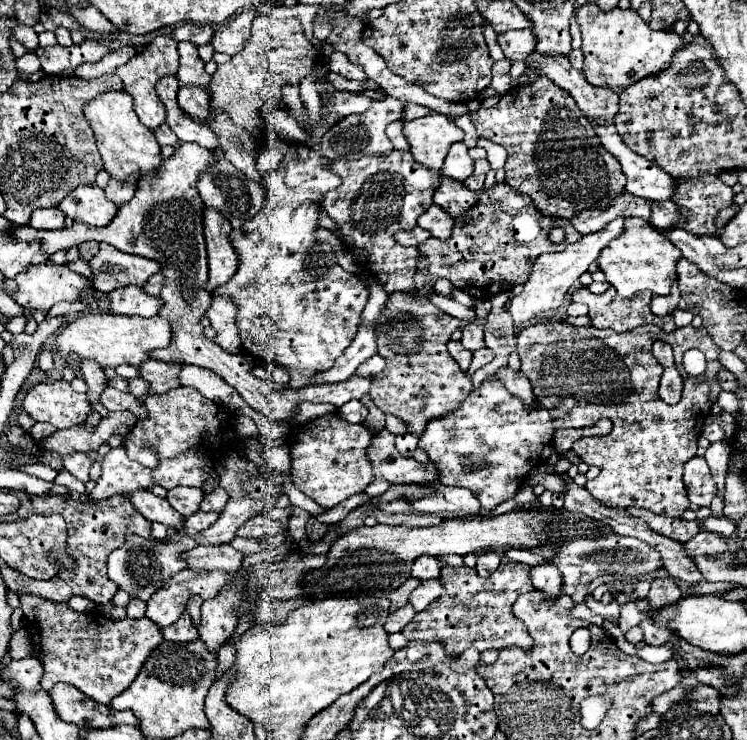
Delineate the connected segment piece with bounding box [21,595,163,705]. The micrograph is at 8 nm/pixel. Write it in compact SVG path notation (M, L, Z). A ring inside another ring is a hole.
M21 595L21 609L27 627L31 625L28 632L33 643L33 656L45 667L41 679L43 689L49 691L57 681L63 681L103 705L109 705L115 695L131 685L151 651L163 641L161 629L145 617L123 617L115 621L97 613L77 613L67 603L53 603L33 595ZM34 630L39 637L41 654L36 654ZM51 655L55 655L55 659L51 659Z

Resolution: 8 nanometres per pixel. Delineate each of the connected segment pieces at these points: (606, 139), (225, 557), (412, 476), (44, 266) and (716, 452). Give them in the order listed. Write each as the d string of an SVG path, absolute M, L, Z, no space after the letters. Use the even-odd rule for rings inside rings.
M589 119L593 125L597 137L601 139L601 145L621 163L621 171L627 177L625 191L637 197L645 197L651 201L667 201L675 193L675 181L669 173L661 171L653 161L643 159L641 155L629 151L625 143L621 143L621 137L617 135L613 123L599 125L593 119Z
M219 543L219 545L199 545L185 555L181 555L187 561L187 567L193 571L237 571L243 563L243 553L237 551L231 543Z
M381 429L373 435L373 443L367 451L369 463L373 463L375 477L387 479L391 485L411 485L421 481L433 481L439 479L437 467L429 463L423 467L413 457L403 457L393 443L393 433L387 429Z
M49 259L49 263L37 263L37 267L29 267L29 271L23 271L21 275L15 275L13 279L3 279L1 281L3 291L9 291L9 295L25 309L43 309L49 311L55 303L59 301L79 301L81 291L87 287L87 279L73 273L67 265L57 265Z
M721 439L721 441L715 441L709 445L707 453L705 453L705 459L709 463L709 469L713 473L713 479L717 483L717 493L723 495L723 483L725 483L725 475L727 475L727 463L729 463L729 457L731 457L731 447L729 447L729 441L727 439Z

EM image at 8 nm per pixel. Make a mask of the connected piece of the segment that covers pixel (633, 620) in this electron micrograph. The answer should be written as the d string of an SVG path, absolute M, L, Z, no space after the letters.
M627 601L627 605L623 605L621 609L623 609L623 611L621 611L621 615L619 615L619 629L621 629L623 633L627 633L631 627L635 627L635 625L639 625L643 619L647 619L645 613L641 613L641 611L637 609L637 603L635 603L635 601Z

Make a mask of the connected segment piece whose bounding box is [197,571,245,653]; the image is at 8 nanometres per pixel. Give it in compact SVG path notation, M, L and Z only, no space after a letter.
M239 571L215 599L203 601L201 625L197 629L199 641L203 641L209 647L209 651L217 653L237 629L235 607L241 601L243 591L245 591L245 577L243 571Z

